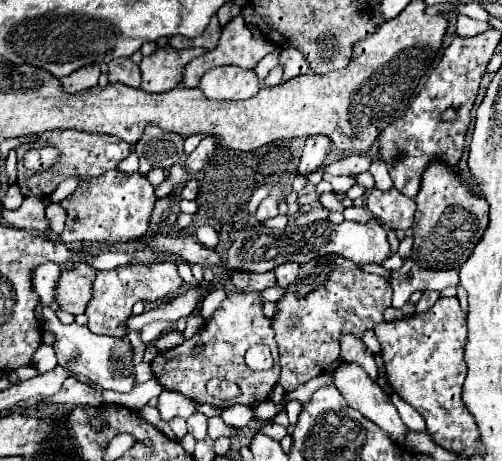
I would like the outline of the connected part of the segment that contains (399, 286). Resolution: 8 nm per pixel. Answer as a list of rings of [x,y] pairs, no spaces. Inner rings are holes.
[[[405,261],[401,271],[391,273],[391,287],[393,287],[393,307],[401,309],[411,293],[415,291],[425,291],[425,289],[435,289],[443,291],[445,287],[457,285],[459,283],[459,273],[455,269],[445,269],[445,271],[429,271],[417,267],[413,261]]]

